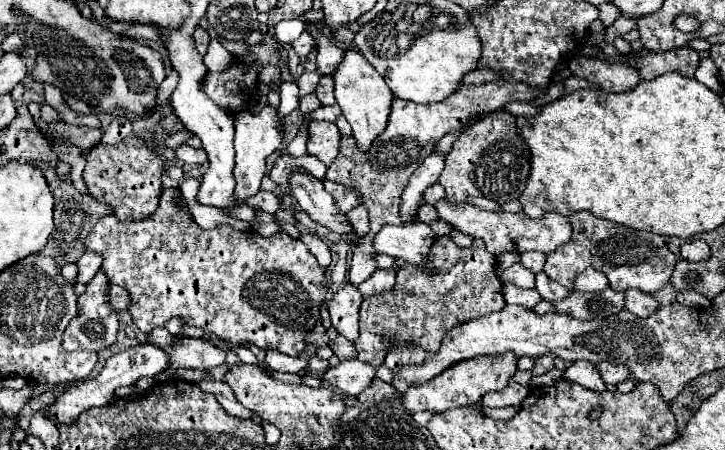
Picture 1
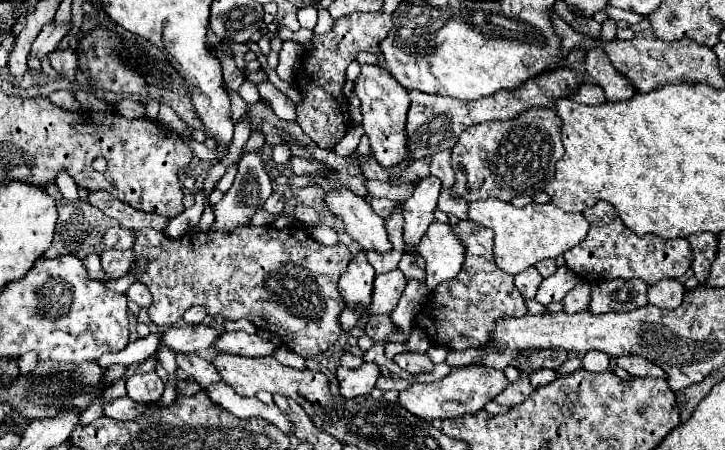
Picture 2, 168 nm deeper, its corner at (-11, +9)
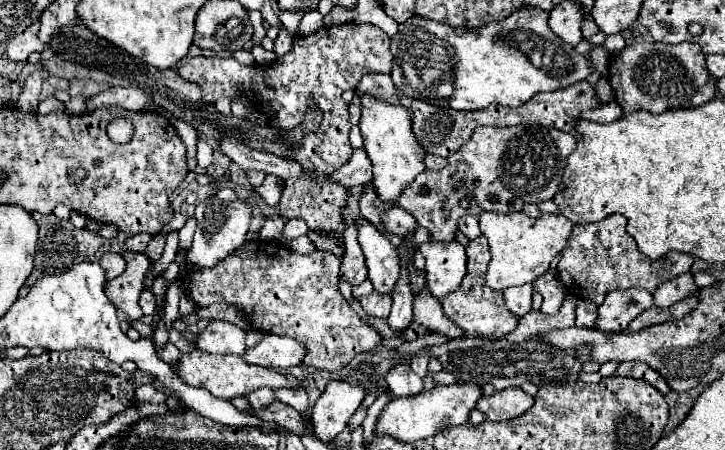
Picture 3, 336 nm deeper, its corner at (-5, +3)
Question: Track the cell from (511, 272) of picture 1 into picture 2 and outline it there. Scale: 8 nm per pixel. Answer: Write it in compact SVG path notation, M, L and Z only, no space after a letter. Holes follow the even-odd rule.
M535 267L525 269L523 273L515 275L515 287L523 299L533 299L541 281L543 281L543 277L539 275L539 271Z

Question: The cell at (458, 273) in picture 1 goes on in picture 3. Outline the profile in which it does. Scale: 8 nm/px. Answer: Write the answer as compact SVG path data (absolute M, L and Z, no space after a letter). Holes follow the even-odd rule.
M479 235L477 239L469 241L465 249L467 249L467 275L463 277L461 285L441 301L443 311L457 327L465 331L465 337L503 339L519 325L519 317L505 307L501 291L485 287L485 271L487 271L487 263L491 261L485 235Z

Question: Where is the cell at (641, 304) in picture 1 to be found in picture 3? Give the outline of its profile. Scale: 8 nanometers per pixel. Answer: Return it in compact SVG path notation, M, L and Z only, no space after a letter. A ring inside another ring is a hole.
M683 273L671 281L665 281L657 287L657 291L653 293L653 303L655 307L671 307L673 303L681 301L683 297L687 297L689 293L697 291L699 287L693 283L693 275L691 273Z

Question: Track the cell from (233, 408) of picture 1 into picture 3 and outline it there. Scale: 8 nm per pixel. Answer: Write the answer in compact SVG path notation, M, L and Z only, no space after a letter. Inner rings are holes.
M167 343L163 351L159 351L159 359L169 363L169 365L177 365L179 359L181 359L181 351L173 345L173 343Z

